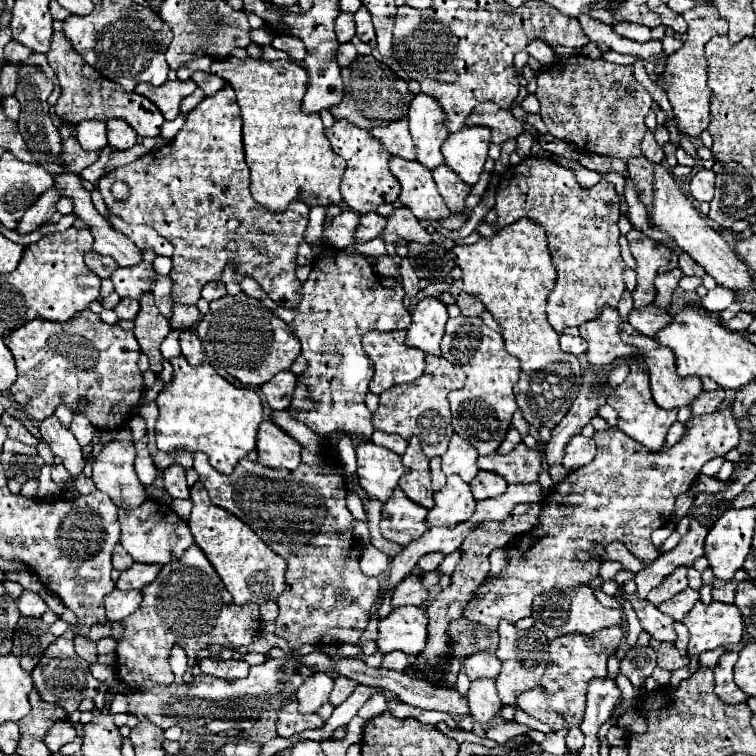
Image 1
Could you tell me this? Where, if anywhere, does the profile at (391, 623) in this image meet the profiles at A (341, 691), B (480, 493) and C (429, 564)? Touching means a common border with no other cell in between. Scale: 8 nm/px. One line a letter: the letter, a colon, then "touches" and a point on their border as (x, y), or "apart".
A: apart
B: apart
C: apart

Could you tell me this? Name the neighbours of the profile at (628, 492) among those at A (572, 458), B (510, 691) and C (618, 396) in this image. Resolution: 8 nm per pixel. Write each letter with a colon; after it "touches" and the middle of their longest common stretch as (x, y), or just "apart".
A: touches (591, 460)
B: touches (504, 620)
C: touches (638, 441)

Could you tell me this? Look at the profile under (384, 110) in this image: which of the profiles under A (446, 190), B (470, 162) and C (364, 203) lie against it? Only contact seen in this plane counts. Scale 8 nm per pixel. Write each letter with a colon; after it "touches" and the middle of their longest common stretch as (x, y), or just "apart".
A: apart
B: apart
C: touches (353, 123)

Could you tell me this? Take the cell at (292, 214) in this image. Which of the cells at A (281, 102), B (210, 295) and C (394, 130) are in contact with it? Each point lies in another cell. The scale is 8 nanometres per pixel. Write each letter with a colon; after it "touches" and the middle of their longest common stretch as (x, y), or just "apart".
A: touches (247, 164)
B: touches (205, 283)
C: apart

